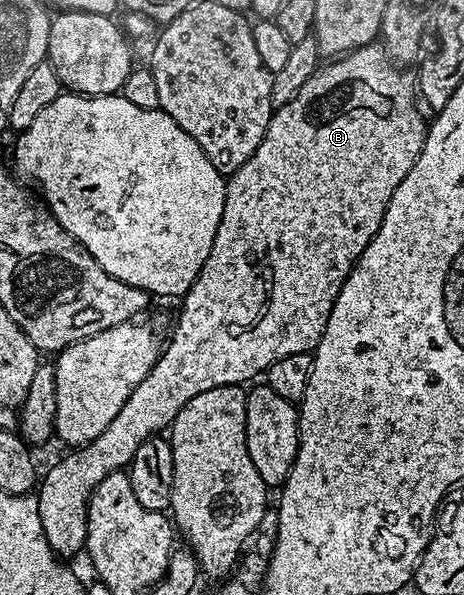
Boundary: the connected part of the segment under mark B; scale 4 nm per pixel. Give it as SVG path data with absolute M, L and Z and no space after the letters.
M371 43L362 45L350 53L344 53L341 57L335 57L319 64L318 70L296 91L294 99L288 99L288 103L277 106L273 110L268 131L256 147L254 154L246 160L241 167L234 173L229 174L226 183L226 198L224 199L224 215L220 219L220 227L216 231L216 239L212 243L212 251L204 263L198 278L192 283L192 287L181 298L180 305L182 310L178 313L178 322L174 325L174 334L168 337L165 342L162 354L158 361L148 371L140 383L136 383L136 391L128 395L128 403L120 407L116 419L96 435L87 445L75 448L67 457L62 457L50 470L41 474L36 486L36 496L38 498L38 510L40 511L40 523L44 527L44 535L52 547L52 551L62 559L74 557L86 548L86 536L88 535L88 507L96 487L108 475L125 470L131 459L136 455L136 450L140 448L140 443L144 443L150 437L159 436L163 431L169 430L173 425L176 415L196 395L204 395L204 391L212 391L212 387L224 387L225 385L245 386L246 381L253 382L254 376L265 374L266 368L276 359L284 359L284 355L300 355L301 353L313 354L314 349L320 343L324 335L324 327L328 323L328 315L332 315L332 307L336 303L336 295L340 295L340 287L348 279L352 267L360 259L364 247L380 231L380 223L384 219L384 211L400 183L404 183L404 175L412 171L420 151L424 147L424 139L428 128L427 118L422 118L422 113L418 110L420 97L416 92L416 81L409 77L402 69L397 69L388 56L387 50L381 44Z

